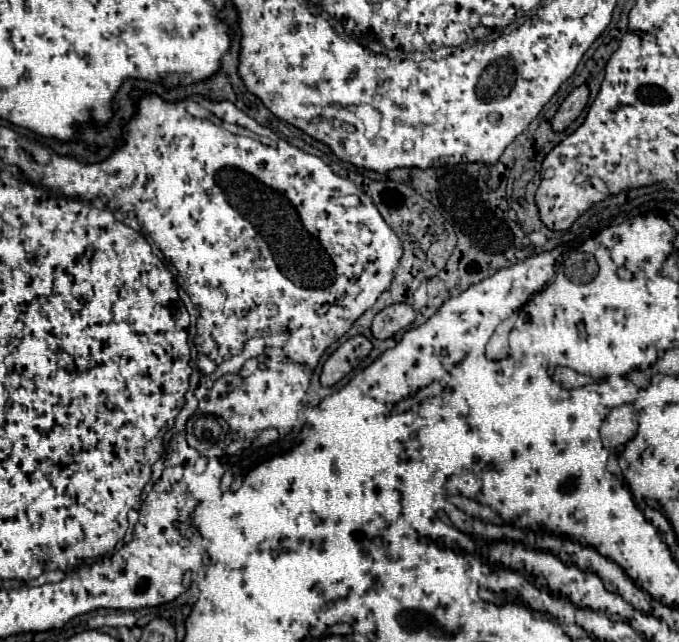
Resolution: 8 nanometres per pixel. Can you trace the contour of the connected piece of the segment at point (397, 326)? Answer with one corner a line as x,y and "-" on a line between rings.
392,304
374,316
372,334
378,340
392,338
396,332
410,326
414,318
416,318
416,312
410,304

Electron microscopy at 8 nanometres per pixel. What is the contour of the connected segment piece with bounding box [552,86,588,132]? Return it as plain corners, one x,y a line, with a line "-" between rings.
586,86
576,88
576,90
562,102
562,106
558,108
558,112
556,112
554,120
552,120
552,130
554,130
554,132
564,132
564,130
580,116
580,112
584,110
586,102
588,102
588,88
586,88

